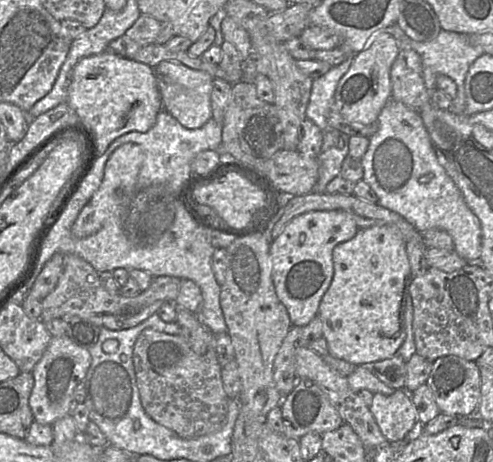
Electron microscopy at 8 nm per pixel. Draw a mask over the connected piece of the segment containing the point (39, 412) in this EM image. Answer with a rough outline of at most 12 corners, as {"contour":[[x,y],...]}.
{"contour":[[52,337],[31,371],[35,421],[53,425],[76,406],[91,355]]}

